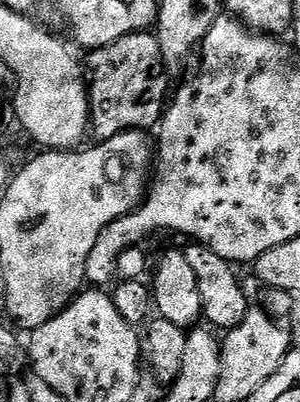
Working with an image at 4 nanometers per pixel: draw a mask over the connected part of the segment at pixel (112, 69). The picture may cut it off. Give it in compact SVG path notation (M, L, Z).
M144 31L142 33L130 33L121 39L117 39L117 43L109 43L100 49L92 49L86 54L85 57L85 77L89 82L89 96L91 99L91 116L89 118L89 133L96 142L108 141L113 139L113 135L121 135L125 131L133 131L134 129L141 129L144 131L151 131L158 126L159 122L163 119L163 110L169 101L169 89L167 93L167 77L169 71L163 66L161 59L161 43L157 43L154 32Z

